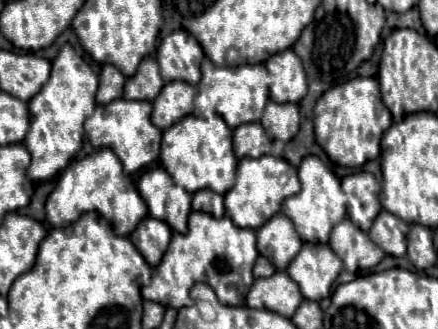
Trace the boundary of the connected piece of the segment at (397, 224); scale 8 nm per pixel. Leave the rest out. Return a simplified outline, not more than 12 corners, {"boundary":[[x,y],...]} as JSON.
{"boundary":[[381,211],[369,237],[387,255],[403,257],[409,225]]}

